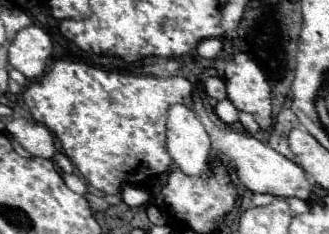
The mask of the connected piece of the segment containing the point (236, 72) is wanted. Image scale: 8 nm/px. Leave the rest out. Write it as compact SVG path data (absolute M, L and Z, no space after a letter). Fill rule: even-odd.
M236 53L224 73L228 99L236 109L250 113L260 129L272 127L272 87L260 67L246 55Z

